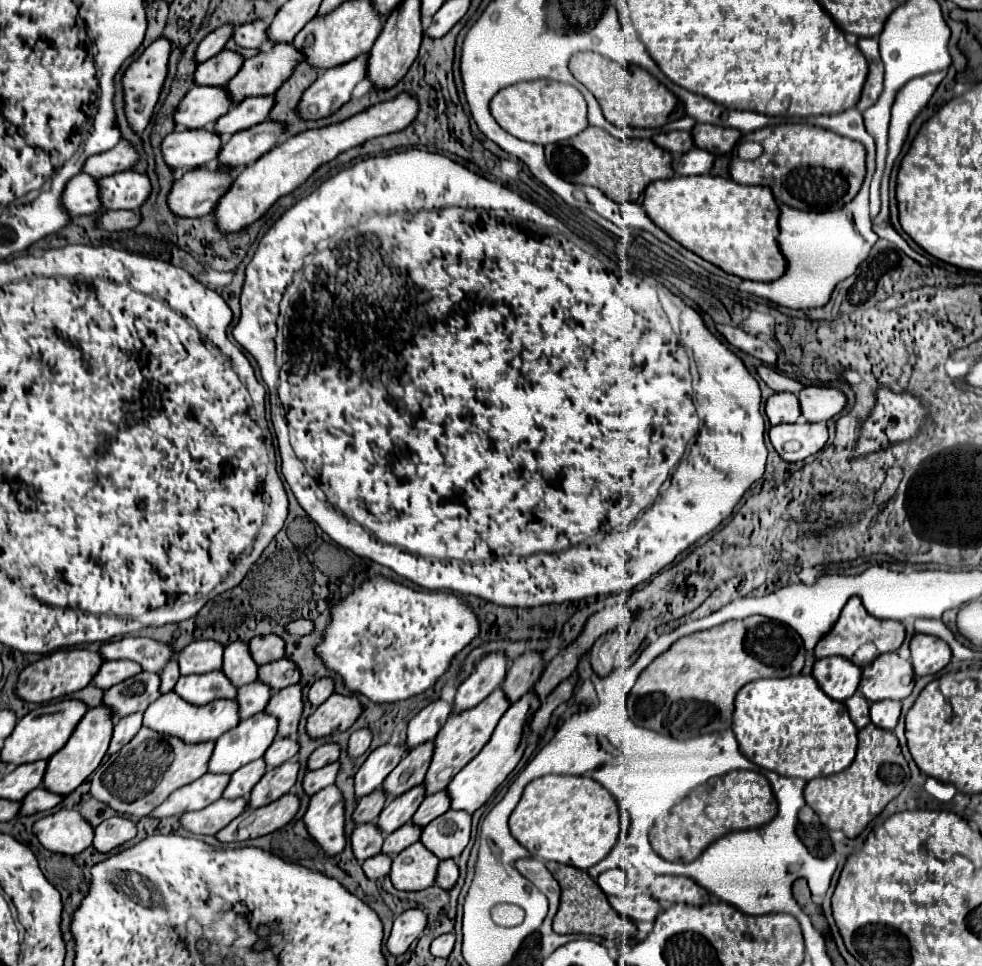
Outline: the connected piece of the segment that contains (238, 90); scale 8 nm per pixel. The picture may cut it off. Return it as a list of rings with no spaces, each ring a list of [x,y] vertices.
[[[274,44],[270,52],[260,52],[258,56],[244,60],[238,74],[226,84],[232,104],[240,104],[250,96],[274,94],[300,60],[300,52],[292,44]]]

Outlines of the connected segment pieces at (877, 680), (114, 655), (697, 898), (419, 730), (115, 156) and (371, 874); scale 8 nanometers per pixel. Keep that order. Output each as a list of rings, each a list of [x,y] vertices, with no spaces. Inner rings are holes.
[[[896,652],[878,656],[868,668],[862,670],[860,692],[866,700],[904,700],[914,688],[914,670],[908,660],[902,660]]]
[[[126,636],[118,642],[108,642],[98,648],[104,660],[132,660],[138,662],[146,672],[160,672],[166,662],[174,656],[168,644],[160,644],[150,638]]]
[[[656,876],[650,884],[650,894],[656,900],[686,904],[706,904],[710,898],[702,886],[686,876]]]
[[[436,700],[428,704],[424,710],[420,710],[416,716],[412,716],[408,722],[408,736],[406,736],[408,750],[416,748],[418,744],[434,740],[440,728],[444,726],[444,722],[448,720],[450,712],[452,712],[452,704],[444,700]]]
[[[120,140],[112,150],[104,154],[88,156],[82,172],[92,178],[102,178],[102,176],[110,176],[110,174],[128,170],[136,160],[138,160],[138,154],[134,146],[128,140]]]
[[[378,854],[374,858],[368,858],[364,864],[362,864],[362,870],[366,874],[368,880],[380,880],[384,876],[390,874],[390,856],[384,856],[384,854]]]

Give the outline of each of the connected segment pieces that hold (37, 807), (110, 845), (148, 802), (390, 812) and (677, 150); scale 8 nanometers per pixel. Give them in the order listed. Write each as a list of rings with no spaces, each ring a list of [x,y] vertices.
[[[40,786],[40,788],[34,788],[34,792],[28,792],[28,796],[24,796],[18,814],[30,816],[30,814],[36,814],[36,812],[42,812],[42,810],[50,810],[60,802],[62,802],[62,796],[52,794],[48,790],[44,792],[44,788]]]
[[[114,816],[104,820],[96,830],[94,830],[94,842],[92,846],[100,854],[108,854],[114,848],[122,846],[124,842],[132,840],[136,836],[136,824],[124,816]]]
[[[140,728],[138,734],[118,754],[106,756],[94,770],[90,792],[96,800],[108,804],[118,814],[146,816],[174,790],[206,774],[212,748],[214,742],[184,744],[174,736],[164,736],[150,728]]]
[[[416,786],[416,788],[408,790],[406,794],[398,796],[396,800],[392,800],[378,816],[380,832],[388,836],[396,828],[400,828],[406,822],[410,822],[422,800],[424,800],[424,786]]]
[[[684,130],[656,134],[656,136],[652,136],[652,142],[656,142],[656,146],[660,146],[660,148],[672,152],[672,154],[684,154],[690,148],[694,148],[690,132],[684,132]]]

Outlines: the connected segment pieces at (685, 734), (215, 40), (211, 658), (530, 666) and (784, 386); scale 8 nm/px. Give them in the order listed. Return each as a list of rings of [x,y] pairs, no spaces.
[[[750,616],[744,620],[734,620],[712,630],[688,634],[680,638],[664,656],[658,656],[634,684],[628,694],[626,708],[628,716],[634,724],[660,732],[672,738],[694,738],[700,734],[710,734],[718,730],[726,730],[732,724],[734,712],[734,696],[736,692],[758,678],[786,678],[800,674],[804,666],[804,644],[802,638],[786,624],[768,620],[764,616]]]
[[[224,26],[224,28],[218,28],[216,32],[212,32],[212,36],[206,36],[206,38],[198,44],[196,54],[194,54],[194,60],[196,60],[196,62],[206,62],[208,58],[216,56],[216,54],[224,48],[224,44],[226,44],[226,40],[232,36],[232,32],[234,32],[232,26]]]
[[[198,640],[188,644],[180,654],[178,654],[178,664],[180,664],[180,674],[208,674],[212,670],[222,668],[222,652],[224,646],[216,644],[214,640]]]
[[[526,652],[518,660],[514,660],[514,666],[508,670],[502,682],[502,692],[506,694],[506,700],[514,704],[516,700],[520,700],[520,696],[528,694],[530,688],[540,678],[542,670],[544,670],[544,664],[538,652]]]
[[[758,366],[758,376],[776,392],[794,392],[798,394],[802,390],[802,384],[788,378],[788,376],[782,376],[780,372],[768,368],[768,366]]]

